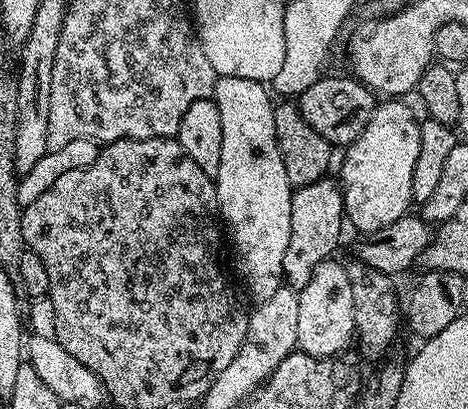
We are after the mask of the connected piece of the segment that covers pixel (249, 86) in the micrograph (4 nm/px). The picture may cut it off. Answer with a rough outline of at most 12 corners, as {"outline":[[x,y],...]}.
{"outline":[[221,76],[220,219],[253,301],[285,283],[294,189],[258,80]]}

